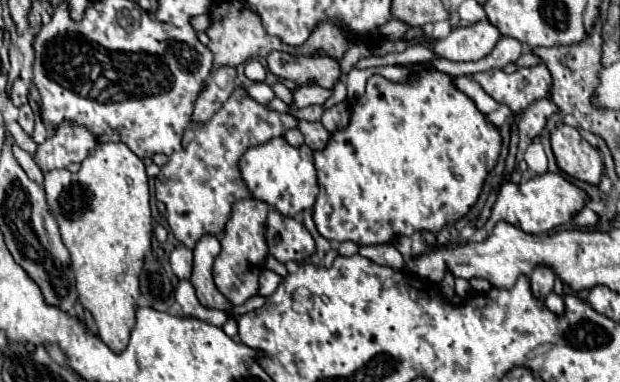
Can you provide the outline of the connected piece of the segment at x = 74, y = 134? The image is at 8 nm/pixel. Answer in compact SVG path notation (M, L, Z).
M61 122L61 126L37 146L33 160L43 172L53 168L67 168L73 162L83 162L97 146L97 140L85 126L73 122Z

